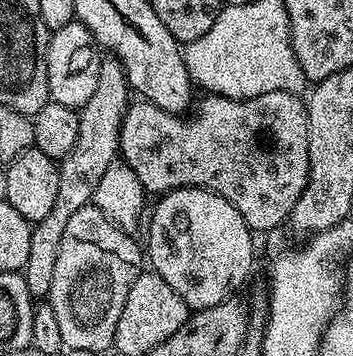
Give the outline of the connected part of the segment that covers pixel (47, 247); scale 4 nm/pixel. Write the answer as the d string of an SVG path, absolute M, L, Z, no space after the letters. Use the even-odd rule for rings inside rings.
M114 56L104 57L98 68L97 85L89 100L78 107L77 141L69 148L67 155L58 163L57 197L53 199L53 209L45 220L34 223L29 236L29 260L21 271L32 299L46 299L53 284L53 271L57 265L57 252L61 248L61 236L73 212L92 205L97 183L102 174L120 157L119 137L123 117L131 102L131 89L125 76L124 66Z

